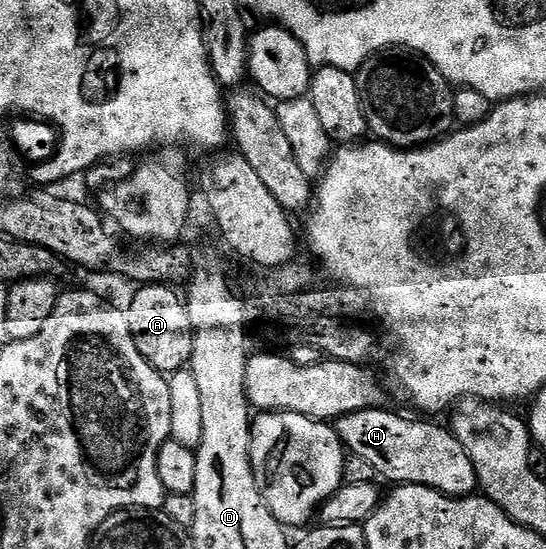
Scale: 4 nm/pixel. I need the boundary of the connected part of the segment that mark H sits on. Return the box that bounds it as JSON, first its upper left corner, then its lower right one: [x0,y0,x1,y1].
[333,406,479,497]

